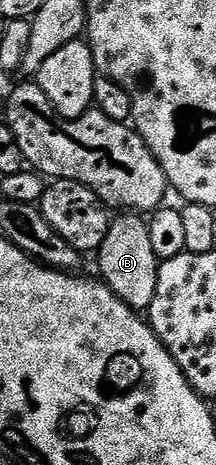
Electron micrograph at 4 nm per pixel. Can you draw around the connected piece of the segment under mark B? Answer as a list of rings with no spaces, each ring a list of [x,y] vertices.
[[[122,214],[118,217],[111,221],[108,236],[96,256],[102,272],[100,276],[122,302],[142,312],[149,309],[154,299],[160,263],[152,249],[147,221],[136,214]]]

